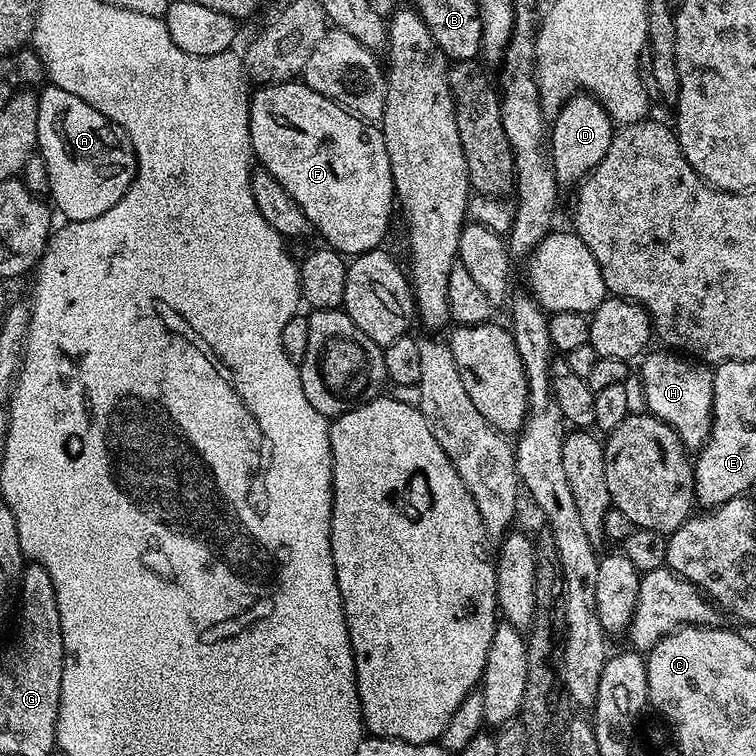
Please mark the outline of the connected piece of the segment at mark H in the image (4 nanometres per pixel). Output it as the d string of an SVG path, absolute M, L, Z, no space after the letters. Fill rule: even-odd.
M649 351L639 361L641 364L638 379L644 391L645 409L666 426L673 428L685 449L699 449L707 440L708 431L712 429L713 369L703 362L685 358L675 351L660 351L664 352Z

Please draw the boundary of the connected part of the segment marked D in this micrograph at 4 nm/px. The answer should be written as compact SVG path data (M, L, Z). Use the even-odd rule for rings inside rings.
M587 94L569 97L550 124L550 163L557 185L579 185L606 158L614 135L614 121L604 107Z

